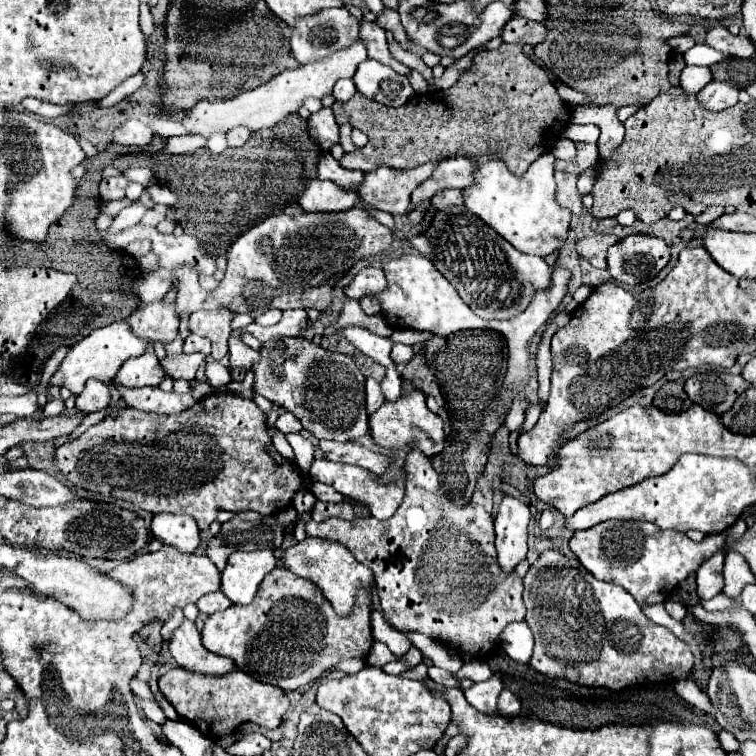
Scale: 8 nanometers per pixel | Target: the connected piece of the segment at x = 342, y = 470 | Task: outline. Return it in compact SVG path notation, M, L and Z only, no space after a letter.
M314 459L312 465L310 465L310 475L316 479L316 481L322 481L322 483L328 483L332 485L338 493L342 493L344 497L350 497L352 501L360 501L360 503L366 503L370 509L372 509L372 517L384 521L384 519L390 519L396 509L400 507L402 503L402 497L404 497L404 473L400 477L398 483L392 483L392 485L382 485L382 483L376 483L370 475L368 469L364 467L356 467L356 465L344 465L344 463L332 463L328 459Z

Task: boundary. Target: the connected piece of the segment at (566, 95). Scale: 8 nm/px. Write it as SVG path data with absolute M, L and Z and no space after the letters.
M556 85L556 89L558 89L562 101L566 101L566 103L570 103L570 105L582 105L582 103L584 103L584 95L582 95L580 91L570 89L568 85Z

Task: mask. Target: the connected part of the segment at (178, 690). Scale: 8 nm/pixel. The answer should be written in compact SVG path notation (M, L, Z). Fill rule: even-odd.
M174 667L160 677L158 685L168 701L174 705L176 713L182 719L194 723L194 727L212 741L218 741L218 737L226 733L234 733L236 727L240 727L242 723L258 723L264 727L272 725L270 729L274 729L276 725L280 725L282 715L290 707L290 701L280 687L260 683L242 671L222 677L210 677Z

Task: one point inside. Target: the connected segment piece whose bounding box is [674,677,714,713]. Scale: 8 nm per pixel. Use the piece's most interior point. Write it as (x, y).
(691, 693)

